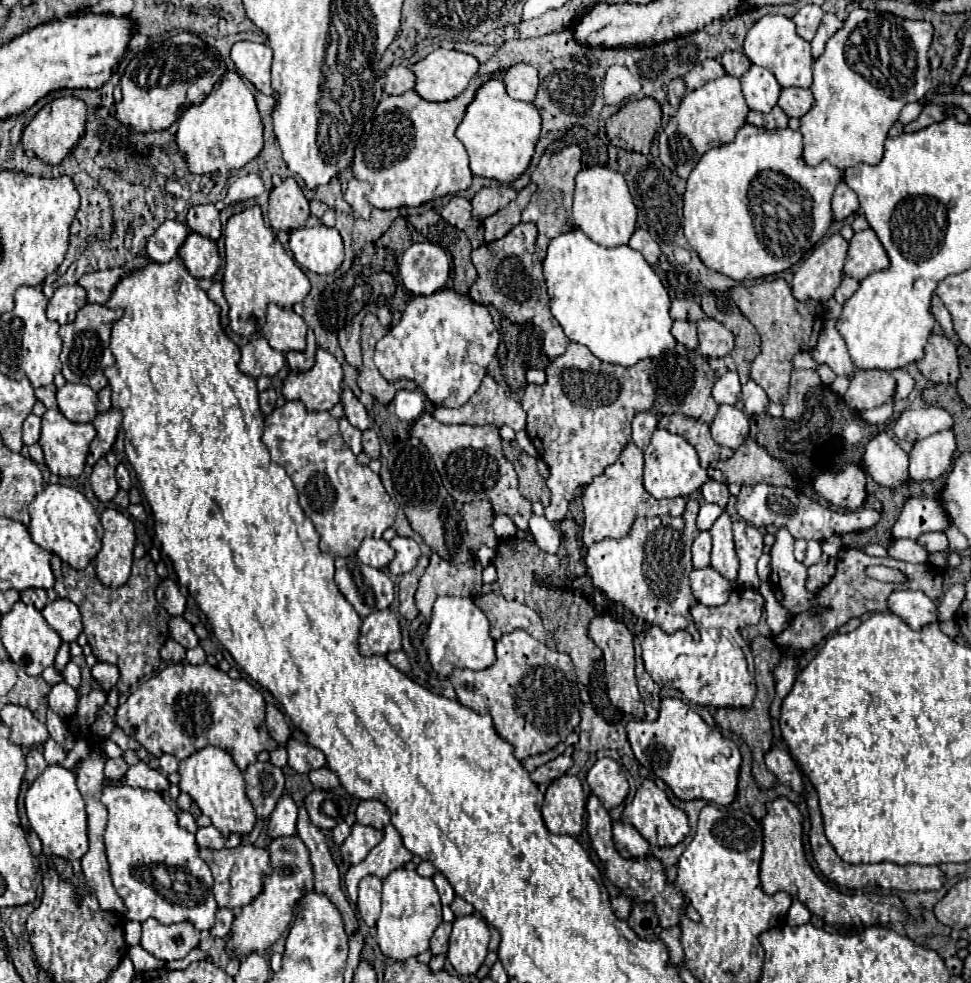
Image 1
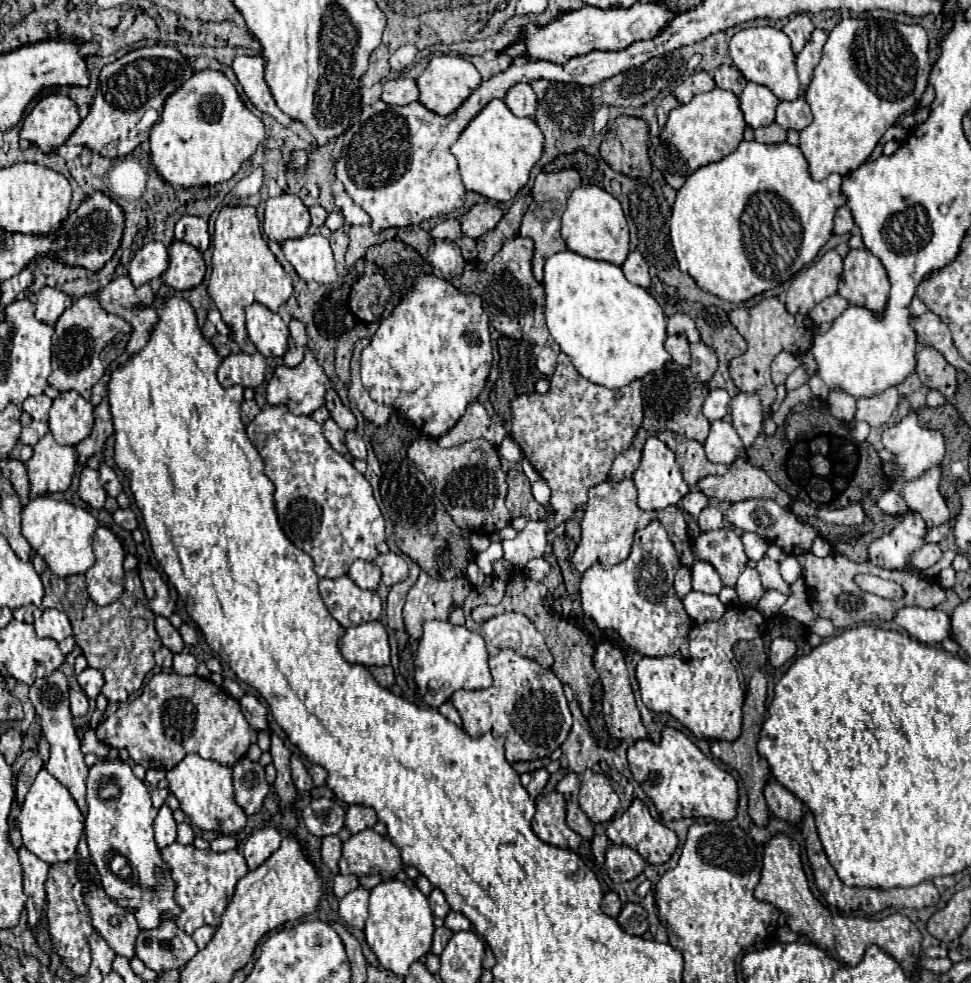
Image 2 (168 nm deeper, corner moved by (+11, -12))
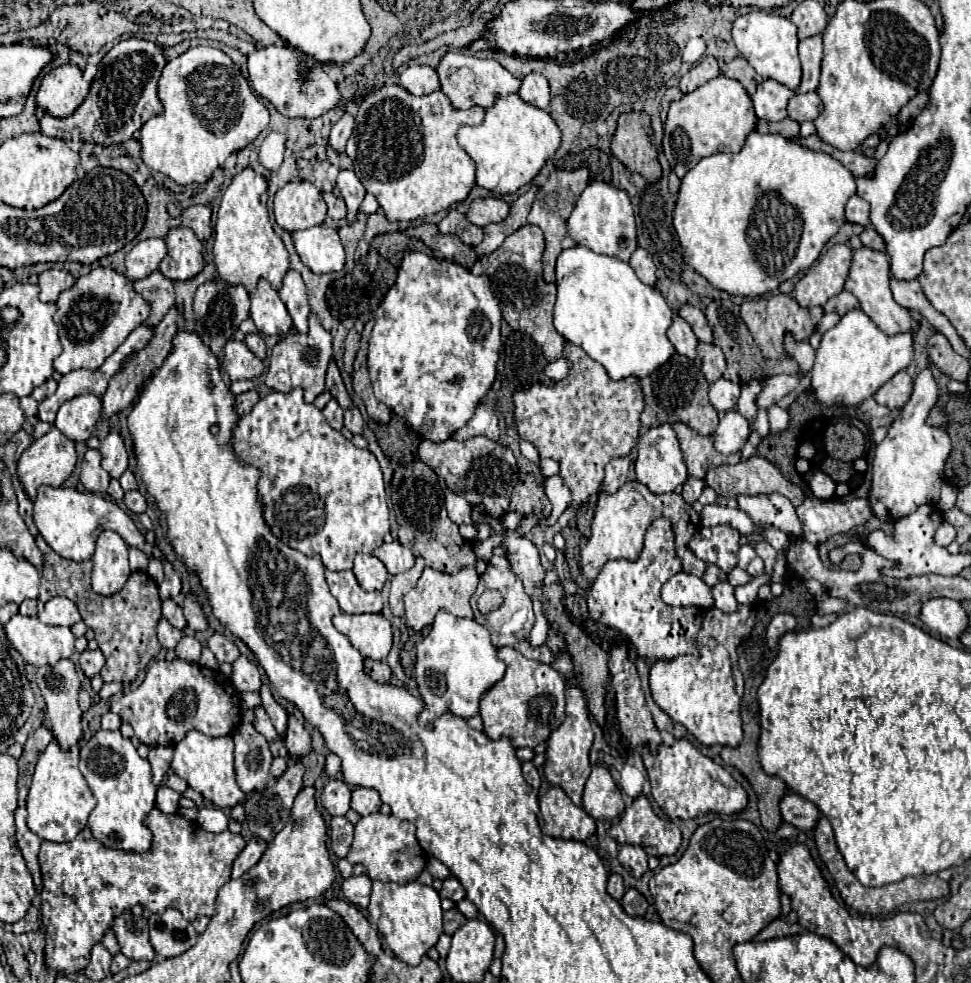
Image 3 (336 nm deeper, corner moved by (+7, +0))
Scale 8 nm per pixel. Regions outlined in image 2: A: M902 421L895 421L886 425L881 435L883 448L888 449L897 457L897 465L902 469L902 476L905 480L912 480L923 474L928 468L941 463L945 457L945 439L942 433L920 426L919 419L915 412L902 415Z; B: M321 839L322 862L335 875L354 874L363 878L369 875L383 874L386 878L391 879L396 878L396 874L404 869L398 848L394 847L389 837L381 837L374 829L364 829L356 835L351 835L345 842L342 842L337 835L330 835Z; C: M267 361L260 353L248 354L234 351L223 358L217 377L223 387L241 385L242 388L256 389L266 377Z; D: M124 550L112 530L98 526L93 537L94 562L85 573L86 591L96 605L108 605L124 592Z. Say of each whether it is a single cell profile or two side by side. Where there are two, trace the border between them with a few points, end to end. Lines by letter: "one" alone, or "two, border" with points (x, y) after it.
A: one
B: two, border (343, 842), (337, 863), (339, 873)
C: one
D: one

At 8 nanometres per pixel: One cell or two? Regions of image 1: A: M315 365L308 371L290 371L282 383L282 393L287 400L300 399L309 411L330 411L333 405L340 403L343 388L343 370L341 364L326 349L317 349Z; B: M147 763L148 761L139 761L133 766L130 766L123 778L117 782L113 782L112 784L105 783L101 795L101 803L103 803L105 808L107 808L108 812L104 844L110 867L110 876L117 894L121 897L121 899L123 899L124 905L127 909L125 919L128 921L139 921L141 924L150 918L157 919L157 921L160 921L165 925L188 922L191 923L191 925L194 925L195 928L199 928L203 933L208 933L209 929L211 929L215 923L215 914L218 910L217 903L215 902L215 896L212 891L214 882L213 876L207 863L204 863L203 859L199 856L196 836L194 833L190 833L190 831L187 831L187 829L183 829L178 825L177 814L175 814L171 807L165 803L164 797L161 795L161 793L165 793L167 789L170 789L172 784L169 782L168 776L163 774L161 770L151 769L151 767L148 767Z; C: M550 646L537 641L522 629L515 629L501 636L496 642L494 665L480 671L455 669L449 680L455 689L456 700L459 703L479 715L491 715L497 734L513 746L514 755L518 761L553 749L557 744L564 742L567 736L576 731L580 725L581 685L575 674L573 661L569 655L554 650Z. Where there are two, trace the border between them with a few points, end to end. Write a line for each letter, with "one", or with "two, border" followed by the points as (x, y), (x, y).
A: one
B: two, border (115, 782), (129, 784), (142, 789), (155, 790), (160, 794)
C: one

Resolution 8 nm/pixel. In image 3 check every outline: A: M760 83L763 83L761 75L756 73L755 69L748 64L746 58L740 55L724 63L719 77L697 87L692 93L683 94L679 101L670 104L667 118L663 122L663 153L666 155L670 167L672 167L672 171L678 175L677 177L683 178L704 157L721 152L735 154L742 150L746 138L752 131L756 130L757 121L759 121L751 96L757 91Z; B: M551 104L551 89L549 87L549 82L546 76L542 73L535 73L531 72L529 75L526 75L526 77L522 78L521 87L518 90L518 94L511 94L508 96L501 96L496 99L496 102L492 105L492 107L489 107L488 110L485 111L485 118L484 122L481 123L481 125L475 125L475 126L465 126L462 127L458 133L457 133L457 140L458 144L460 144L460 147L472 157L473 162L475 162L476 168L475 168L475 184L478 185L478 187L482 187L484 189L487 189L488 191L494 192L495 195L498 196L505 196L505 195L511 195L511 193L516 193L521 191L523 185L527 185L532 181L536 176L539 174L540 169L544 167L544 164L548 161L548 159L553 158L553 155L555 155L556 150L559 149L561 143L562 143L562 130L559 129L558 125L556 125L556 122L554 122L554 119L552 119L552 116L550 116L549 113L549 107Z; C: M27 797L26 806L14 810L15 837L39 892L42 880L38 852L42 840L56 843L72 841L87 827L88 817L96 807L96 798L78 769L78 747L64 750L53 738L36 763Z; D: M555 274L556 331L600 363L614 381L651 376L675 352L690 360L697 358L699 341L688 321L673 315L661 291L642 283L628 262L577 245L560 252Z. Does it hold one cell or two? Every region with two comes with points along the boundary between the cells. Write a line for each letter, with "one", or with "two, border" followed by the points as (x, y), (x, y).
A: two, border (721, 74), (735, 78), (750, 96)
B: two, border (518, 94), (525, 102), (548, 110)
C: two, border (26, 806), (26, 824), (41, 840)
D: two, border (674, 315), (666, 331), (666, 336), (675, 351)

